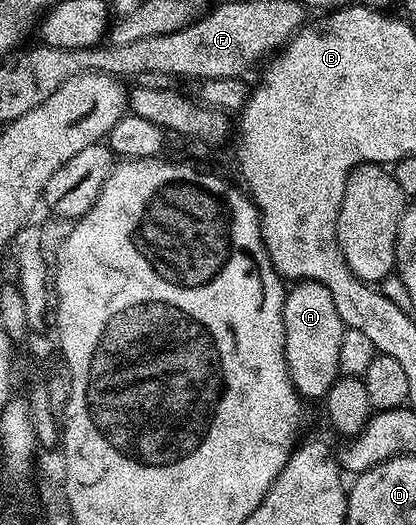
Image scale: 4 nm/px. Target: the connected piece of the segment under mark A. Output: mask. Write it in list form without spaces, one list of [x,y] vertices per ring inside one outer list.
[[[315,281],[297,282],[287,290],[282,322],[285,329],[286,372],[295,392],[305,400],[325,398],[339,378],[340,342],[345,325],[336,311],[332,293]]]

